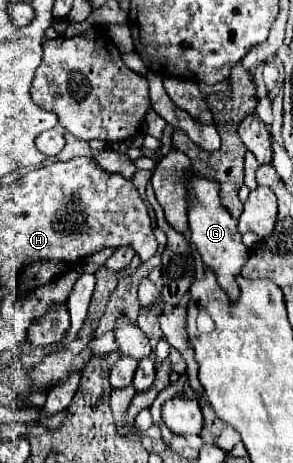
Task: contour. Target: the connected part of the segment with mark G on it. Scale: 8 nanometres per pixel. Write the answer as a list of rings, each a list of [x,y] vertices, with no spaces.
[[[196,174],[188,180],[188,194],[190,194],[190,242],[196,246],[196,250],[202,256],[202,262],[216,274],[218,284],[228,294],[230,302],[236,302],[240,298],[240,286],[236,282],[236,276],[240,274],[244,262],[248,260],[248,248],[242,244],[242,234],[236,230],[238,220],[234,220],[224,206],[220,206],[218,186],[216,182],[208,182],[208,178],[196,178]]]

